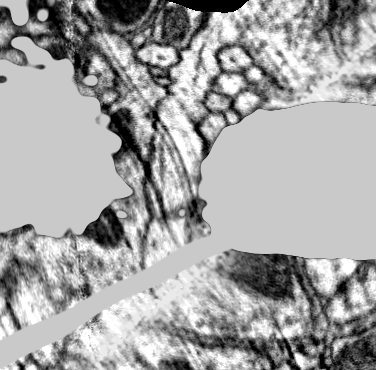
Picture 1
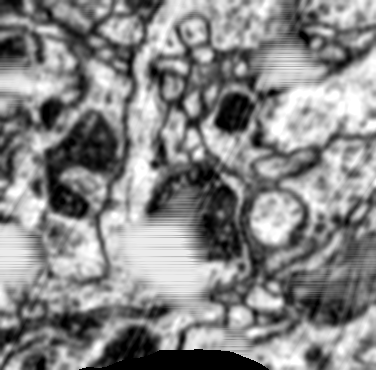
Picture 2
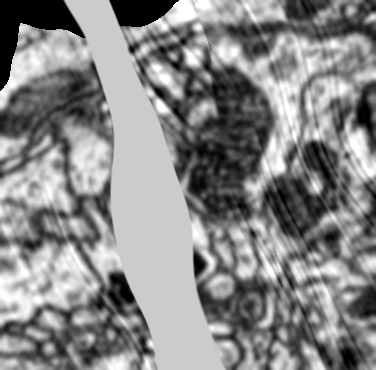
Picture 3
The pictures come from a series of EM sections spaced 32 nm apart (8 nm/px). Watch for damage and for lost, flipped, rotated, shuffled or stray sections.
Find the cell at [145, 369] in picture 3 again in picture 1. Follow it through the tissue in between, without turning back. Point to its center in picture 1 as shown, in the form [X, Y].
[234, 60]

